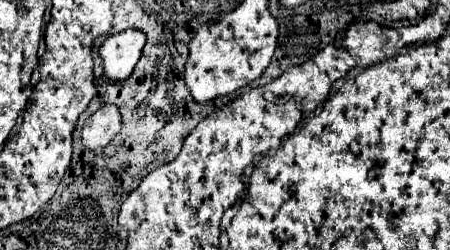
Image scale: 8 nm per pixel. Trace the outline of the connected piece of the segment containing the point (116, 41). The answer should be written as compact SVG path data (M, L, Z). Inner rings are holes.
M126 29L122 33L110 35L100 47L104 75L112 81L128 79L142 55L144 43L144 33L136 29Z

